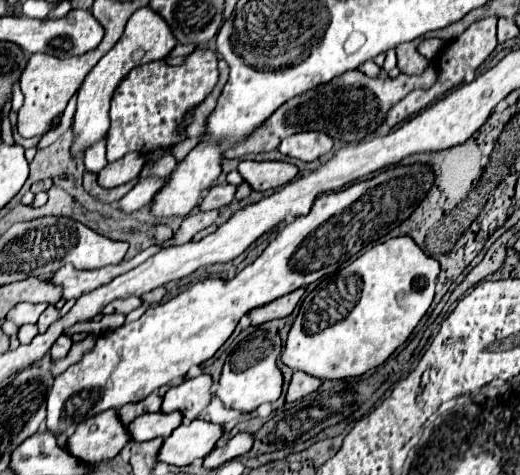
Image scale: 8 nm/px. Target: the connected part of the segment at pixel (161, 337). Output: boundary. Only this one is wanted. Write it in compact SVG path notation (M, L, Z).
M414 164L414 166L406 166L406 168L396 166L392 170L376 174L370 180L356 182L348 188L338 190L338 192L318 196L312 210L306 216L298 216L294 222L290 222L268 244L268 248L252 264L248 264L242 272L238 272L232 280L198 282L196 286L170 298L168 302L160 302L156 306L150 306L142 314L142 318L138 318L136 322L130 322L130 324L124 324L116 330L100 334L92 352L86 352L80 362L72 364L66 372L62 372L60 376L54 378L54 386L48 394L46 428L54 434L62 434L66 428L70 428L76 422L92 418L108 408L122 408L128 402L144 400L156 388L180 382L192 366L200 366L204 360L208 360L216 354L216 350L234 332L242 314L250 312L256 306L264 306L264 304L268 304L268 302L272 302L272 300L300 288L300 286L308 286L308 284L316 282L318 278L324 278L328 274L336 274L362 248L366 248L372 242L378 242L384 234L388 234L392 228L396 228L400 222L404 222L412 214L412 210L416 208L416 202L420 204L420 200L426 196L430 186L432 186L430 168L426 168L424 164Z

